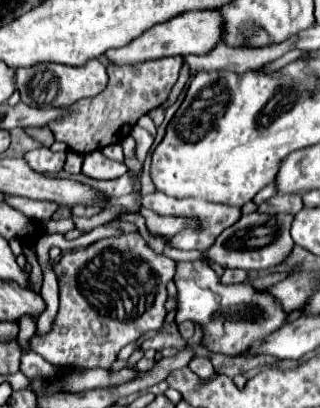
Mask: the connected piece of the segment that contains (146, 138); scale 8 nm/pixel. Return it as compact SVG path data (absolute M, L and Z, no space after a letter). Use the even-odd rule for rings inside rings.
M134 125L132 135L134 135L134 139L136 139L134 157L136 157L140 163L144 163L148 151L150 151L150 147L152 147L152 143L154 143L154 137L152 137L146 129L142 129L142 127L138 127L138 125Z

